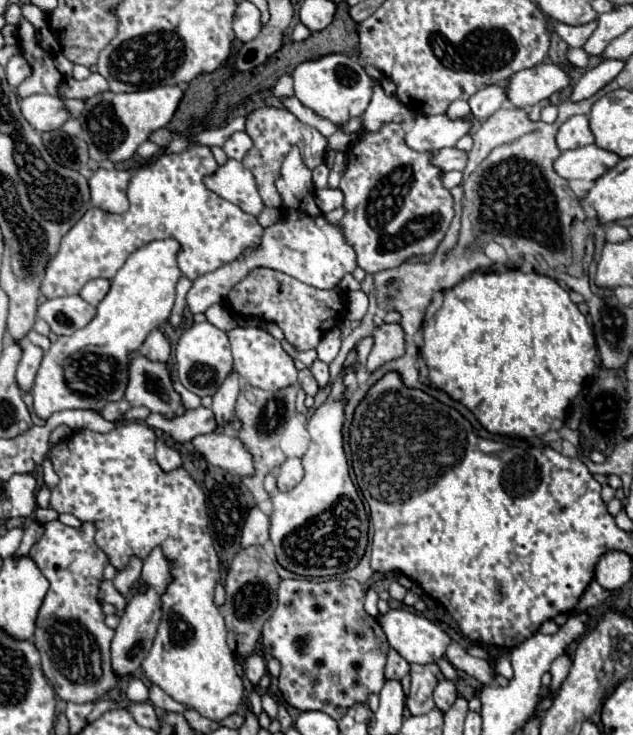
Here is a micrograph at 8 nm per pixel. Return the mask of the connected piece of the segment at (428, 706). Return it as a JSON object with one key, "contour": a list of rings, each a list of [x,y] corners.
{"contour":[[[411,665],[411,691],[407,697],[407,707],[411,715],[427,713],[433,709],[433,687],[437,685],[439,667],[431,665]]]}

